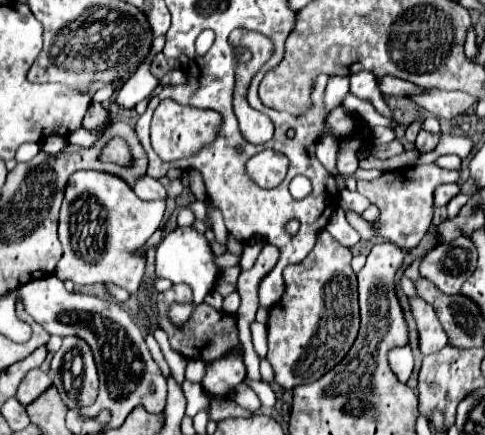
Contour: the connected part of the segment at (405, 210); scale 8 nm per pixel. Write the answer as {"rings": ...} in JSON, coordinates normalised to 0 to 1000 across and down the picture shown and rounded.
{"rings":[[[868,379],[856,389],[823,389],[814,393],[814,402],[794,402],[786,411],[773,416],[736,416],[736,439],[744,448],[753,448],[765,467],[773,467],[786,480],[781,494],[781,545],[847,572],[856,568],[872,540],[880,536],[889,503],[893,503],[893,439],[901,425],[909,421],[938,421],[946,411],[942,393],[926,393],[926,389],[909,389],[889,379]]]}

